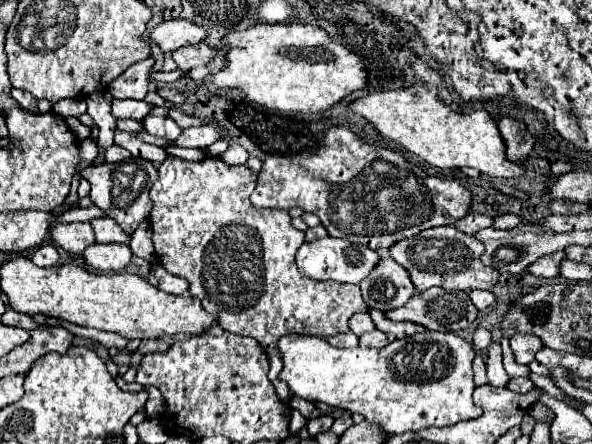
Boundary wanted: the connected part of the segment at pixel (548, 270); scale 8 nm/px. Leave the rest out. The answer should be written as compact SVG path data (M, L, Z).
M564 252L560 254L550 254L548 258L542 258L540 262L534 262L528 272L532 272L534 276L542 276L542 278L556 278L560 276L560 262L566 258Z

